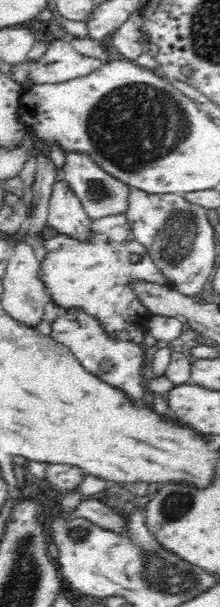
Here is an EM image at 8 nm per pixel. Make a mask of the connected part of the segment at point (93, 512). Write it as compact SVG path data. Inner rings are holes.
M99 497L82 498L77 508L73 510L72 516L85 518L106 529L113 529L113 531L125 531L125 518L113 511L112 504Z

